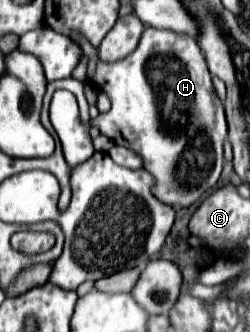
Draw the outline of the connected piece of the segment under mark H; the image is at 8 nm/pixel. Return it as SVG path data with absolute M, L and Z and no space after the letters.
M149 26L145 28L141 44L131 52L131 56L109 64L97 62L93 84L99 86L99 90L107 92L107 96L111 98L111 110L107 114L99 114L93 124L115 144L127 146L129 150L143 156L145 170L155 178L153 194L161 202L171 204L173 208L187 208L217 184L223 166L223 140L227 134L225 110L213 90L207 64L203 66L203 52L193 38L185 34L175 34L171 30L155 30Z

